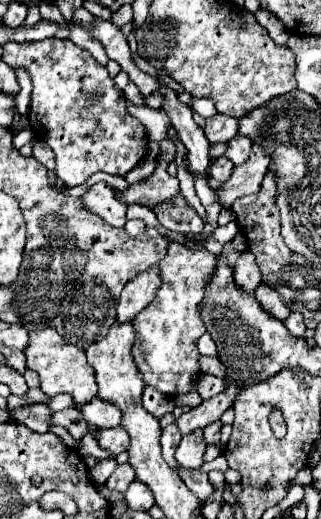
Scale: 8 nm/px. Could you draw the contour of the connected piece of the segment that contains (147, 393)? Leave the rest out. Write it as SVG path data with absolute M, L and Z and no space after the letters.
M144 386L142 390L142 406L156 418L162 418L164 414L170 414L174 410L174 398L168 398L166 394L158 392L156 388Z

